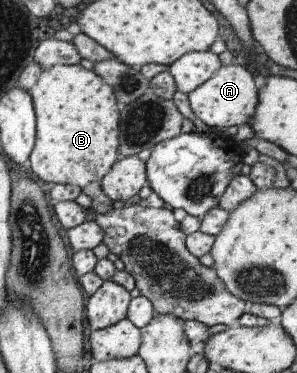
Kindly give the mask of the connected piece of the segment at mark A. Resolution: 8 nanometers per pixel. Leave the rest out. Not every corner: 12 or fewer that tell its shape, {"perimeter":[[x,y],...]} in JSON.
{"perimeter":[[239,61],[187,95],[214,130],[249,124],[258,91]]}

